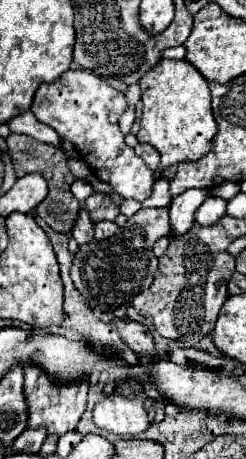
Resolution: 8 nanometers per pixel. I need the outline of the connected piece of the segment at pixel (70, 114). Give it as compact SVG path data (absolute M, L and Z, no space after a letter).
M76 69L66 71L54 83L42 83L30 109L38 121L50 125L62 141L72 143L74 149L82 153L82 161L86 161L86 165L102 183L110 185L124 199L144 201L152 191L154 173L138 155L134 155L132 147L124 143L124 135L118 129L118 119L126 107L128 103L124 93L112 89L94 73Z

